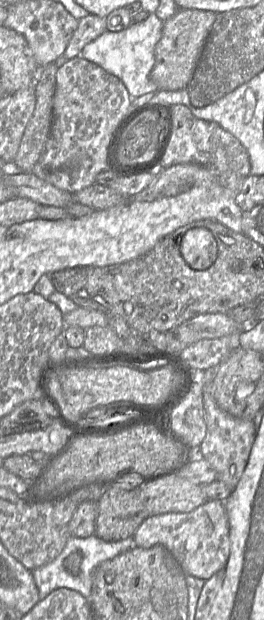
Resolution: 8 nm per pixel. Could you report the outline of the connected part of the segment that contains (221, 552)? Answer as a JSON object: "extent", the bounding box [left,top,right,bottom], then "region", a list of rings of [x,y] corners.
{"extent":[133,500,230,581],"region":[[[207,500],[195,510],[187,513],[166,513],[149,516],[138,527],[133,539],[136,547],[144,549],[152,546],[164,547],[175,558],[186,575],[192,575],[206,581],[217,571],[225,569],[230,553],[228,516],[224,501]]]}

